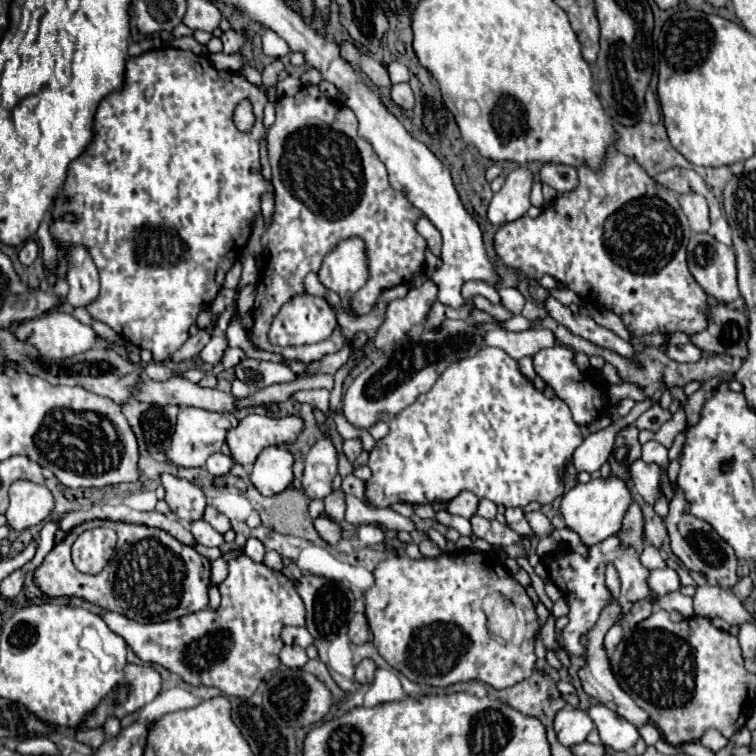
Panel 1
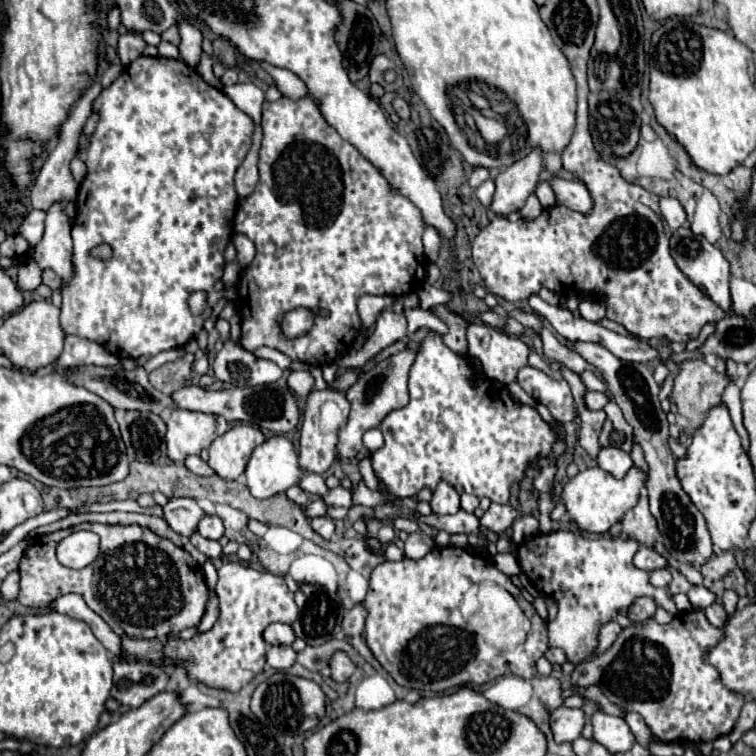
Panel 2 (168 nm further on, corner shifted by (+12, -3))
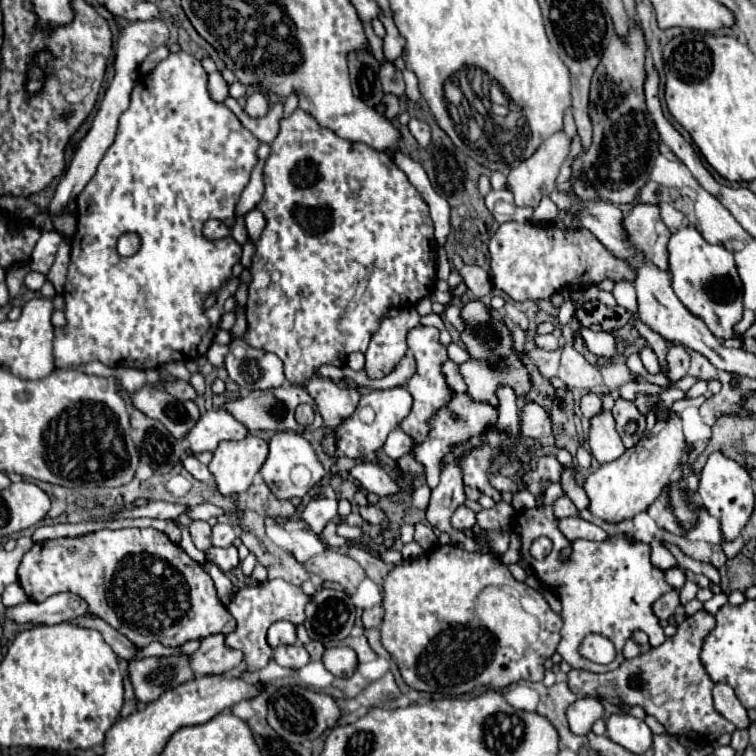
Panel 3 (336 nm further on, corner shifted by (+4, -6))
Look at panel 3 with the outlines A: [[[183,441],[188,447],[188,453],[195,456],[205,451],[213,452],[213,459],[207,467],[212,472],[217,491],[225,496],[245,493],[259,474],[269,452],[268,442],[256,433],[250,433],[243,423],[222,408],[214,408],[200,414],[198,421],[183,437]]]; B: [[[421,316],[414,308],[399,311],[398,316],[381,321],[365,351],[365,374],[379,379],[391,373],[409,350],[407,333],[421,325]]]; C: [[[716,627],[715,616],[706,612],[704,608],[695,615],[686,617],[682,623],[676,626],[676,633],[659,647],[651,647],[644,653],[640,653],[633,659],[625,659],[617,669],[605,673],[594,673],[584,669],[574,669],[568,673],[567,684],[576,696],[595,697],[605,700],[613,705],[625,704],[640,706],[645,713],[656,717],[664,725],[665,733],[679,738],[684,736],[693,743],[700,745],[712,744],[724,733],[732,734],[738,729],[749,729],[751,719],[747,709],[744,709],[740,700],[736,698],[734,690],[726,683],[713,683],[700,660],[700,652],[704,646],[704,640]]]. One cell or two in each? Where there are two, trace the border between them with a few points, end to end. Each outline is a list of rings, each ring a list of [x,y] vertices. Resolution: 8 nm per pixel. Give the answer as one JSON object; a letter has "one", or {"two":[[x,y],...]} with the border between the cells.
{"A":{"two":[[249,432],[237,440],[223,440],[213,452]]},"B":"one","C":{"two":[[715,684],[711,691],[713,706],[737,727]]}}

